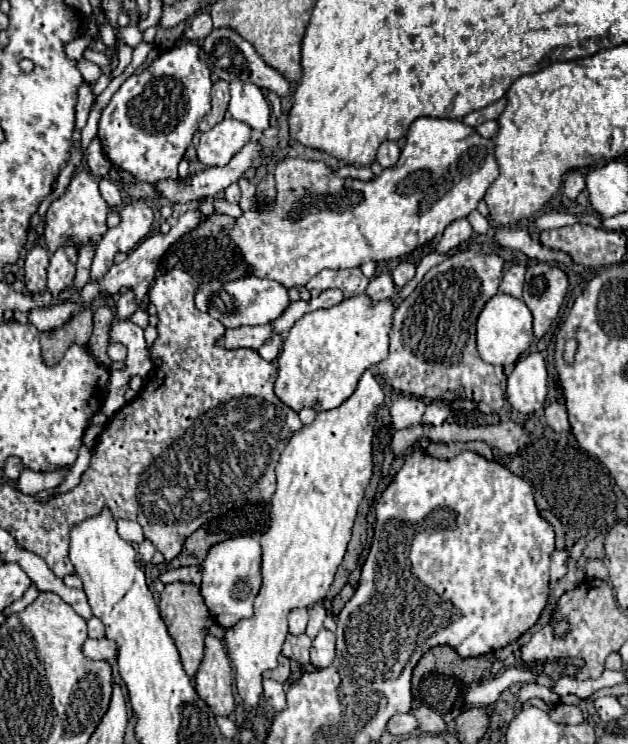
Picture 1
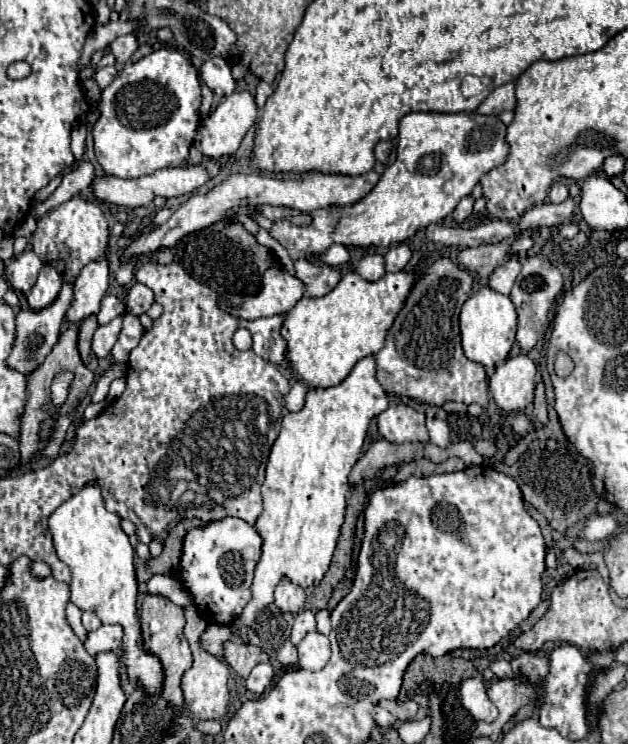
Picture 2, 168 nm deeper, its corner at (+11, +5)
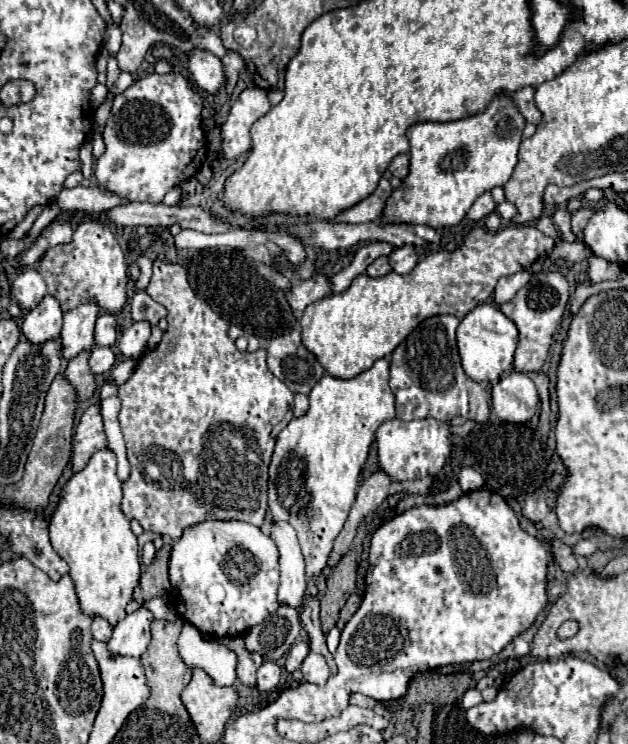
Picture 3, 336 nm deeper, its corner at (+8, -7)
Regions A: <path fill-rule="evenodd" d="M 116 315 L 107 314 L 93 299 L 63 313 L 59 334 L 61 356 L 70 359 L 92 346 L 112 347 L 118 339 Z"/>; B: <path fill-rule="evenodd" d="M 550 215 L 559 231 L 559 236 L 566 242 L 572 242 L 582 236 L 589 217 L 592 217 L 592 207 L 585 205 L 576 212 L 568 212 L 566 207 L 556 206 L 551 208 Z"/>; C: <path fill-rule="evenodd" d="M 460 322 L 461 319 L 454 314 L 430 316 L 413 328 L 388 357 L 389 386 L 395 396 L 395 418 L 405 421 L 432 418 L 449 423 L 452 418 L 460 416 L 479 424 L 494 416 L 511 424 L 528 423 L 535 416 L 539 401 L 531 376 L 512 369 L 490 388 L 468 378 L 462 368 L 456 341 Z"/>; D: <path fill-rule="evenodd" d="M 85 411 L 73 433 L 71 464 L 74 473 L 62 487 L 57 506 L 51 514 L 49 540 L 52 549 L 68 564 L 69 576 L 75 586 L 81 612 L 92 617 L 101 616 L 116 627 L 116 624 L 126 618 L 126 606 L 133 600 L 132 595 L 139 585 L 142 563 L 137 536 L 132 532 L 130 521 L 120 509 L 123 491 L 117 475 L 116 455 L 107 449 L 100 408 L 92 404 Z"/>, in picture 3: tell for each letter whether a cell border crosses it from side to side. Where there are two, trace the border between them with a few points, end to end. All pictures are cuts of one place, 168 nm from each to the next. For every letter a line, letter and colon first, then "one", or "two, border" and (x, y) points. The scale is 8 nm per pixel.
A: two, border (101, 310), (96, 316), (94, 324), (93, 342), (95, 344)
B: two, border (572, 213), (570, 216), (570, 229), (577, 237)
C: two, border (490, 388), (490, 410), (493, 415)
D: two, border (106, 449), (96, 451), (89, 458), (87, 464), (80, 471), (74, 473)

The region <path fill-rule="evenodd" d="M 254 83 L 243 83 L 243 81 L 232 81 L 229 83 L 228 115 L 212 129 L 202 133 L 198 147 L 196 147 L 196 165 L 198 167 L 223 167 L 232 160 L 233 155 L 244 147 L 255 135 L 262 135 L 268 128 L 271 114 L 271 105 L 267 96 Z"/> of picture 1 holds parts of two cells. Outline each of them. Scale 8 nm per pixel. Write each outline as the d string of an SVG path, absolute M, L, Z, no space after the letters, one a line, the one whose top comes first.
M243 81L229 83L228 115L244 122L256 136L262 135L268 128L272 117L271 105L262 92L254 83L243 83Z
M230 115L212 129L201 134L196 147L196 165L198 167L223 167L232 160L233 155L244 147L255 135L244 122L233 119Z

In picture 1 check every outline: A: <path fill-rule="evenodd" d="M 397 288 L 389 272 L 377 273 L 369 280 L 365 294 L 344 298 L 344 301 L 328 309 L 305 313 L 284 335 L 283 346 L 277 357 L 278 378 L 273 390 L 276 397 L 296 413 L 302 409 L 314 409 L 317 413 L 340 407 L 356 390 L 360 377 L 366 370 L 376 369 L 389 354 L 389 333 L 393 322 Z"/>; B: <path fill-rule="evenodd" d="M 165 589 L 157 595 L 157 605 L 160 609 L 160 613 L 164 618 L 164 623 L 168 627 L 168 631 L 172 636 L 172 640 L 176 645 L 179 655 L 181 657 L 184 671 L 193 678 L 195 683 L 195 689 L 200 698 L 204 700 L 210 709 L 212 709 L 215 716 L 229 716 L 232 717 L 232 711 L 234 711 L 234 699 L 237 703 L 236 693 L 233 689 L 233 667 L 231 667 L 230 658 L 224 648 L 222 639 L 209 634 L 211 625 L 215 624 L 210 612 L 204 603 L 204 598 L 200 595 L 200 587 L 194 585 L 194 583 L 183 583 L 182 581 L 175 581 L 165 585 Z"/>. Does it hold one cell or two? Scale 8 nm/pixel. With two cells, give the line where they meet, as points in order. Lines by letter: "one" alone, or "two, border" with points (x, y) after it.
A: two, border (365, 293), (373, 303), (386, 299), (393, 300)
B: two, border (208, 634), (204, 637), (201, 661), (193, 678)

